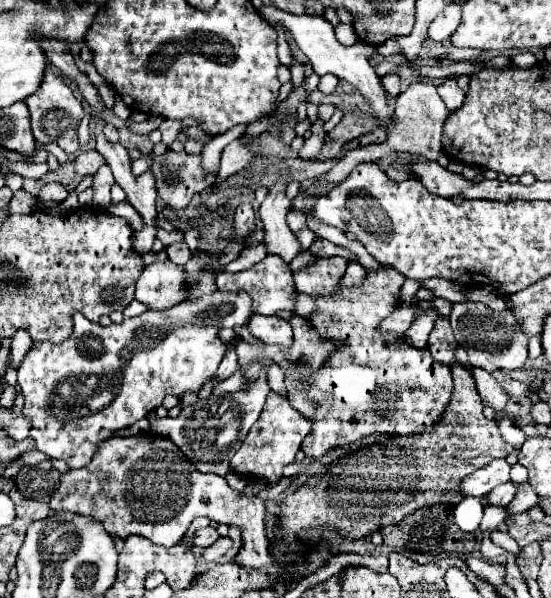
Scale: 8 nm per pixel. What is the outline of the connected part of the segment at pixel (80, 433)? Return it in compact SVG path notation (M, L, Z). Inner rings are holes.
M214 291L212 295L184 301L166 311L146 311L138 317L124 317L120 325L112 323L108 327L88 321L82 313L74 313L74 329L66 341L62 341L60 345L54 345L50 341L34 343L18 367L18 387L24 395L24 411L32 419L30 437L36 441L38 451L46 453L52 459L64 459L70 469L84 467L92 459L100 441L110 439L114 431L130 427L138 419L158 409L166 395L180 397L186 391L200 391L202 383L216 373L220 361L228 351L228 348L220 348L218 331L222 327L242 327L250 321L252 315L252 299L250 295L246 295L246 291ZM94 375L110 375L110 383L118 385L118 395L108 407L100 411L90 411L86 407L62 407L60 411L56 411L52 407L52 393L60 383L72 383L72 389L76 391L76 383L86 383L86 379Z

